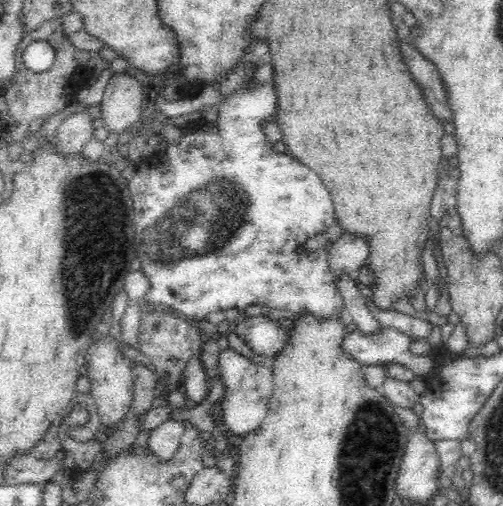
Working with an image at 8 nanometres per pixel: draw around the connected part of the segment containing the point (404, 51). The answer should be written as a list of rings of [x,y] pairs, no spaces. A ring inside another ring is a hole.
[[[401,42],[401,56],[411,72],[413,81],[417,83],[423,99],[429,103],[431,113],[441,121],[451,121],[451,109],[449,109],[449,99],[447,99],[447,89],[441,81],[439,71],[435,65],[427,60],[418,50],[409,46],[407,42]]]

